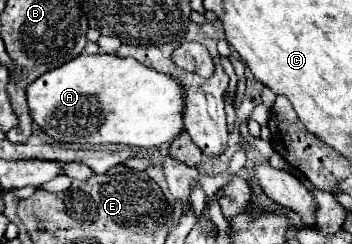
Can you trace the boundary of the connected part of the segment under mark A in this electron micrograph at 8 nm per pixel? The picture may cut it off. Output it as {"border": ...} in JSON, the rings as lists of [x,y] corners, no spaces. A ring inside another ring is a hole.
{"border":[[[78,55],[76,59],[40,75],[26,89],[26,101],[32,121],[54,141],[94,147],[94,145],[134,145],[134,147],[160,147],[168,145],[182,131],[182,109],[184,89],[168,75],[158,73],[136,59],[122,59],[116,55]]]}

